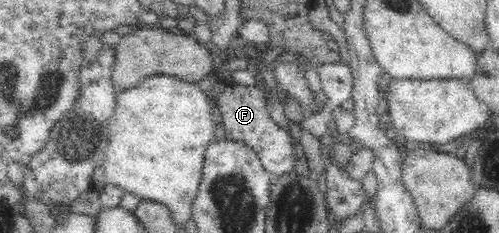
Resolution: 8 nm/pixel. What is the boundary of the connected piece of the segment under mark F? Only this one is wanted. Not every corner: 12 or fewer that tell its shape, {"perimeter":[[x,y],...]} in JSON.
{"perimeter":[[229,80],[218,97],[229,139],[271,177],[295,167],[293,138],[261,85]]}

